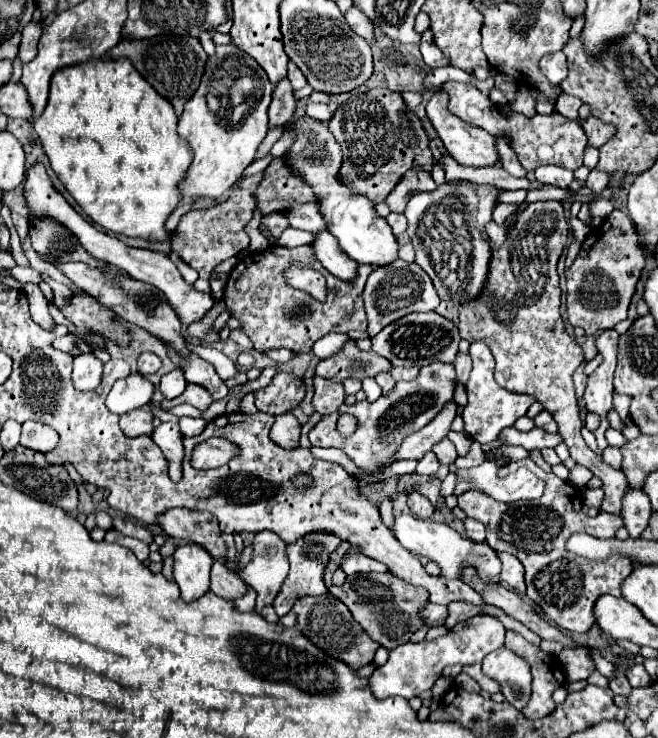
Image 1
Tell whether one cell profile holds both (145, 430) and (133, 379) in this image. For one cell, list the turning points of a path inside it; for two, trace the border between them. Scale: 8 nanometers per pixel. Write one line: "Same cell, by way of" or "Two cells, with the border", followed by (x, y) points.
Two cells, with the border (120, 415), (127, 414), (130, 410), (135, 410), (136, 408), (140, 408), (140, 406), (152, 405)

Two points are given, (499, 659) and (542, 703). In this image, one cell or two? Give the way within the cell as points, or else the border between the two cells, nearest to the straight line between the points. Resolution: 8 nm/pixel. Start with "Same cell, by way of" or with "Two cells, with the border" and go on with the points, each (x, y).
Two cells, with the border (503, 647), (519, 654), (531, 666), (533, 678), (531, 696), (529, 702), (521, 710)

